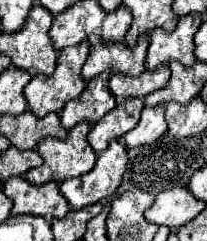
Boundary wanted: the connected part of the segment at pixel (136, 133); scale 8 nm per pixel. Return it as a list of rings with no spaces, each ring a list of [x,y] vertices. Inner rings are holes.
[[[158,104],[154,108],[144,108],[140,122],[120,140],[126,148],[142,146],[142,144],[152,144],[156,142],[162,134],[166,134],[168,126],[164,120],[164,106]]]

